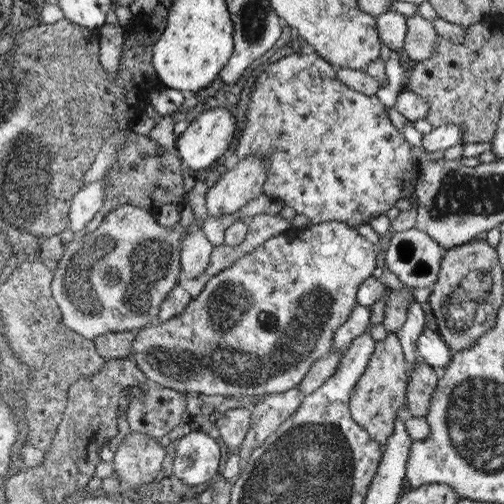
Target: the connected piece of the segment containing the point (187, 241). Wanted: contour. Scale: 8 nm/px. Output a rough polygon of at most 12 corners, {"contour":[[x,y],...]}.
{"contour":[[191,230],[181,242],[181,274],[201,278],[213,246]]}

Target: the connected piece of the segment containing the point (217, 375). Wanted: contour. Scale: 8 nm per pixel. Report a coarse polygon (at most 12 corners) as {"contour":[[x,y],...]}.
{"contour":[[269,238],[135,330],[159,388],[263,398],[335,350],[375,248]]}

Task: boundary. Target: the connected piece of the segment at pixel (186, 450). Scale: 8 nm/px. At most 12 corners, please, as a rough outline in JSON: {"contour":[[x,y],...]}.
{"contour":[[203,432],[175,442],[173,474],[187,486],[219,468],[219,444]]}

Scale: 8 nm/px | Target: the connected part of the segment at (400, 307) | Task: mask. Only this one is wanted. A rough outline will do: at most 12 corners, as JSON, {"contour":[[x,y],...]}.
{"contour":[[413,288],[385,294],[387,332],[397,332],[413,302]]}

